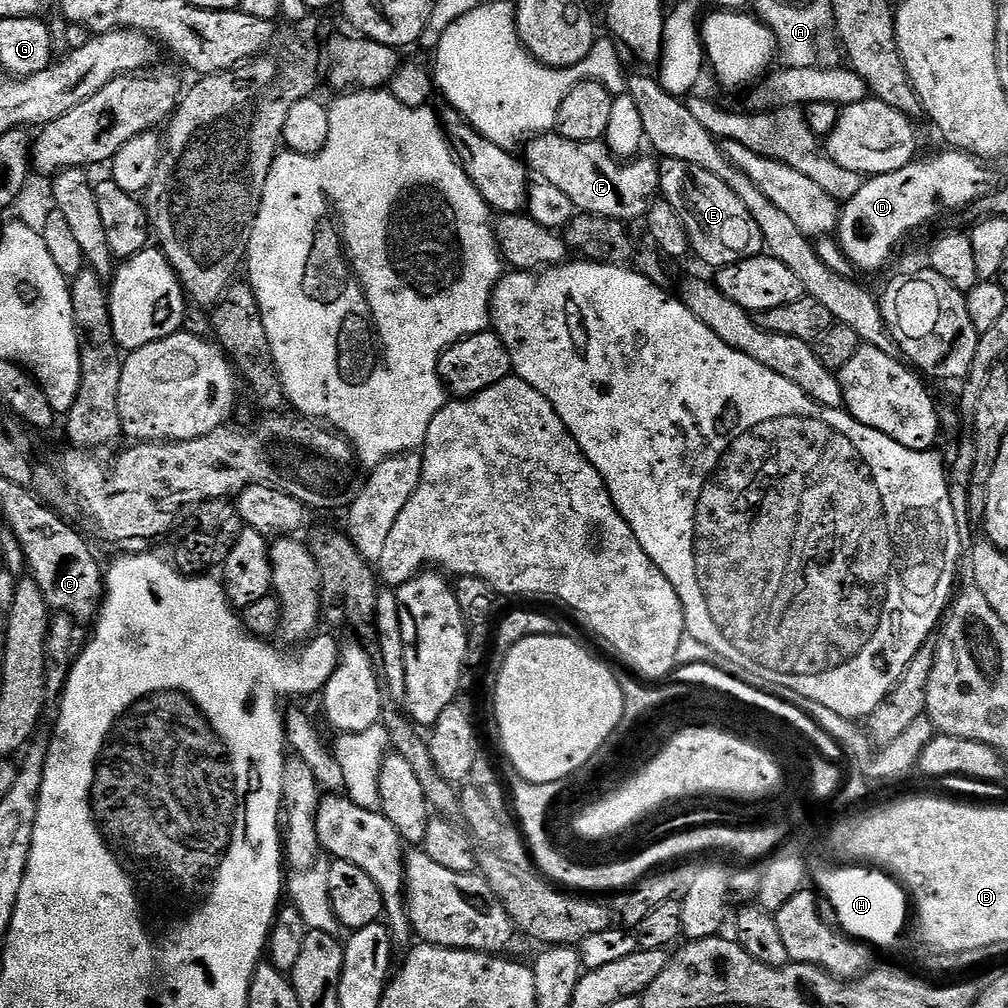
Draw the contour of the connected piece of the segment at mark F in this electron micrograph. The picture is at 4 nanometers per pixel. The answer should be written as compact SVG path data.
M555 131L546 132L523 145L522 159L539 179L558 186L577 210L606 218L641 219L660 190L660 166L655 159L619 159L600 140L567 140Z

